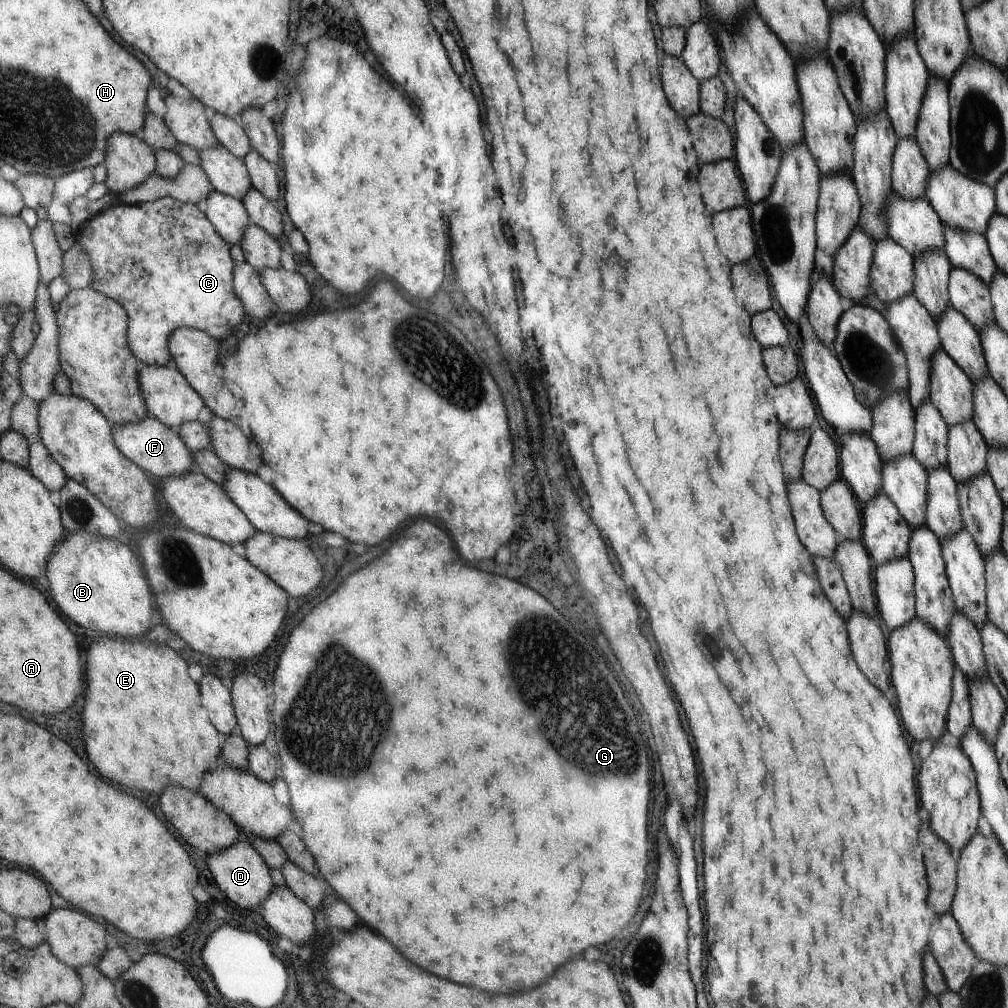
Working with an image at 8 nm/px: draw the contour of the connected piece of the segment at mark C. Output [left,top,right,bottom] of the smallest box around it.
[79,196,243,366]

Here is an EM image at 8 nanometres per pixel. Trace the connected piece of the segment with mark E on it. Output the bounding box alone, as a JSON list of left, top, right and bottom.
[83,636,224,792]

